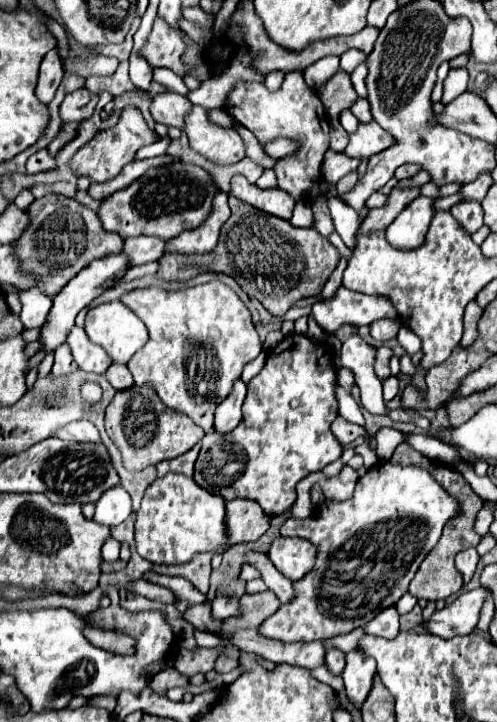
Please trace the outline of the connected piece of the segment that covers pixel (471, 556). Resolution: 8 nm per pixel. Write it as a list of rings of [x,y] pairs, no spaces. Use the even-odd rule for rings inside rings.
[[[469,548],[465,552],[459,552],[455,556],[455,568],[457,572],[463,576],[463,586],[471,580],[471,576],[475,574],[475,566],[477,566],[477,550]]]

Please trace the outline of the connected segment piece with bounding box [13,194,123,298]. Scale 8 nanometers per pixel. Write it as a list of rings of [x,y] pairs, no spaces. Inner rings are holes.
[[[47,194],[35,200],[29,206],[27,214],[31,218],[31,224],[25,230],[25,236],[21,236],[17,244],[13,244],[13,248],[21,256],[21,264],[25,264],[25,272],[33,272],[37,276],[39,288],[49,298],[57,296],[59,290],[83,270],[83,266],[111,252],[123,250],[121,236],[117,236],[115,232],[103,232],[97,212],[79,204],[77,200]]]

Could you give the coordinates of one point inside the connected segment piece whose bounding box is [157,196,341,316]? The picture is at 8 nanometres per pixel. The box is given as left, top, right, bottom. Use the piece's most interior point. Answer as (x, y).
(263, 253)

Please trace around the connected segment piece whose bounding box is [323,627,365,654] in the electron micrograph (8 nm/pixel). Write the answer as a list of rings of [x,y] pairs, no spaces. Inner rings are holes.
[[[356,628],[346,635],[340,635],[328,640],[324,640],[323,644],[326,650],[330,648],[338,648],[347,654],[357,647],[357,644],[363,635],[365,635],[363,628]]]

